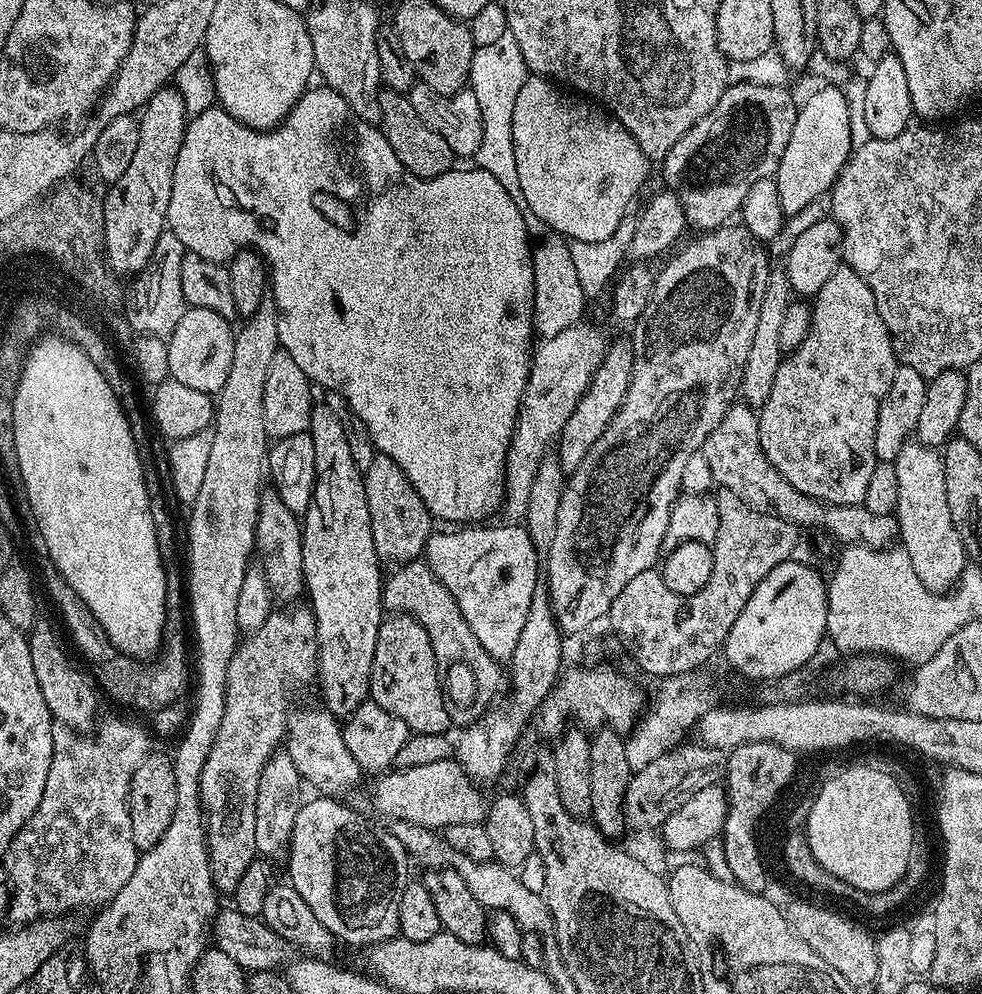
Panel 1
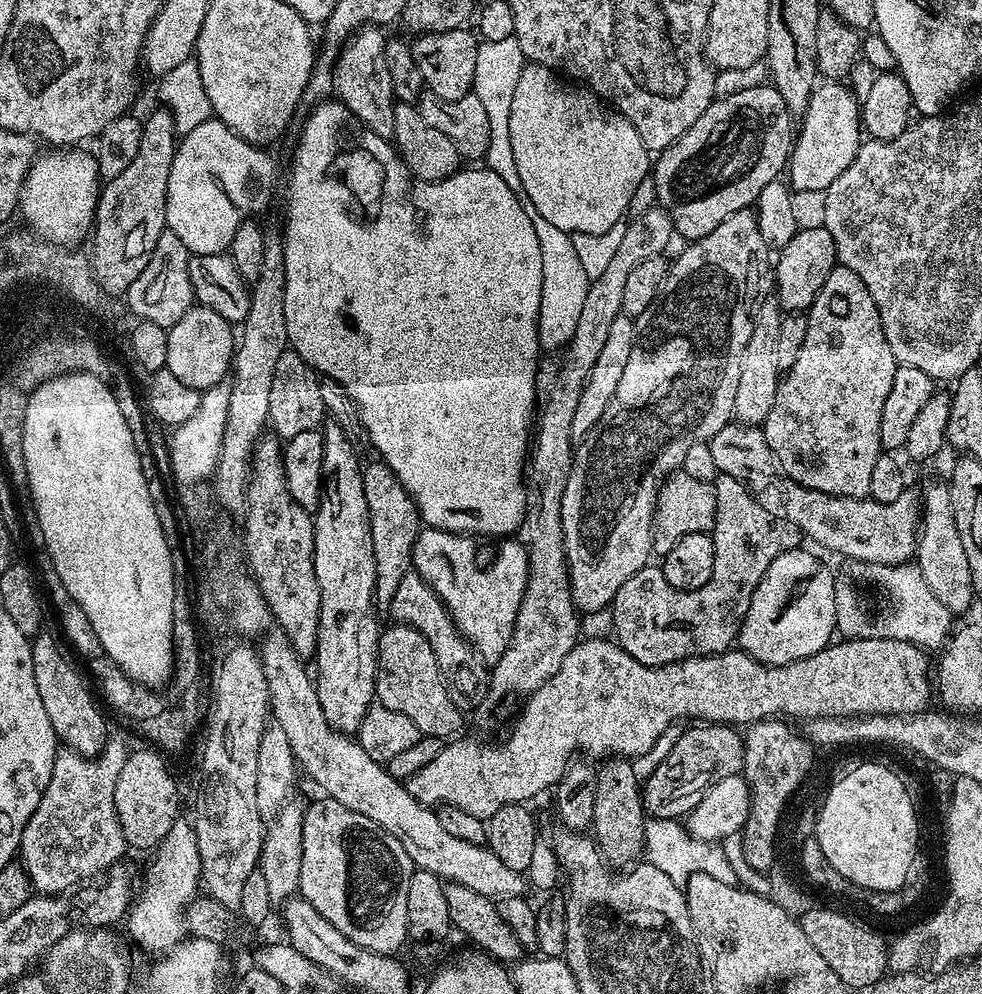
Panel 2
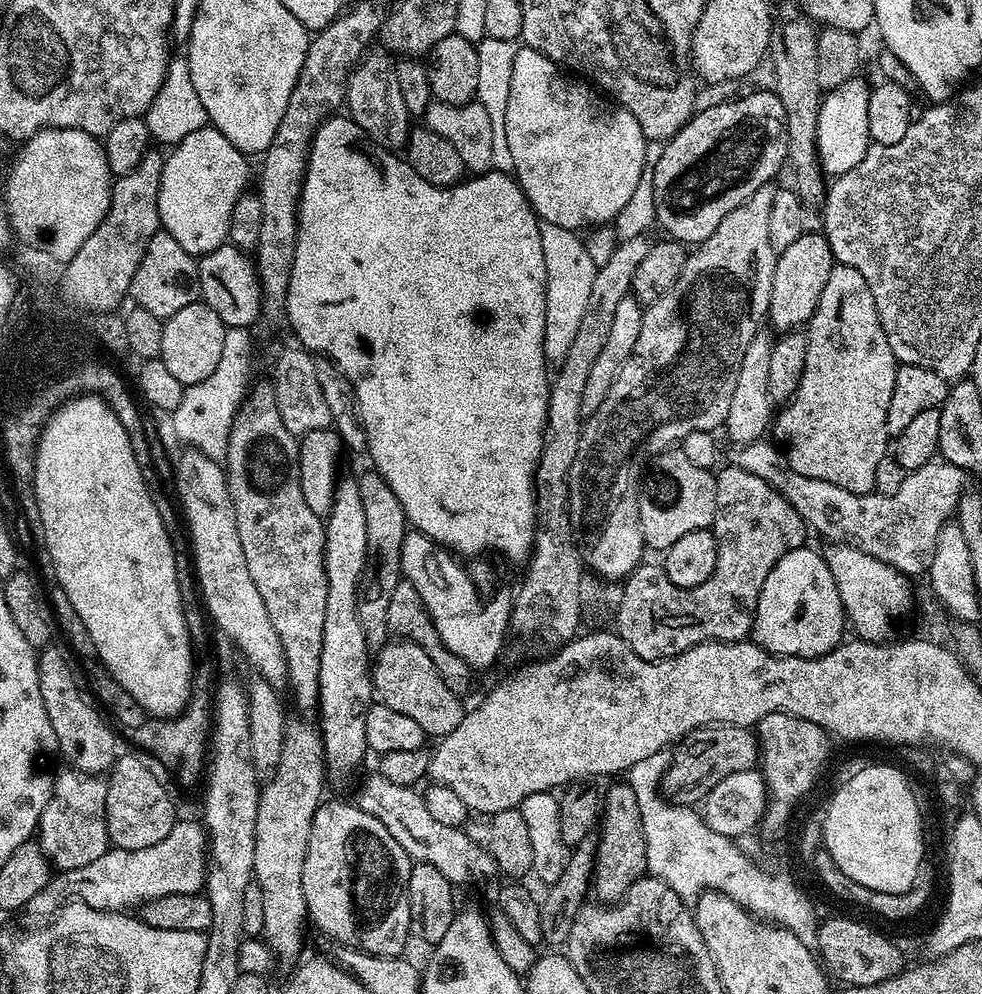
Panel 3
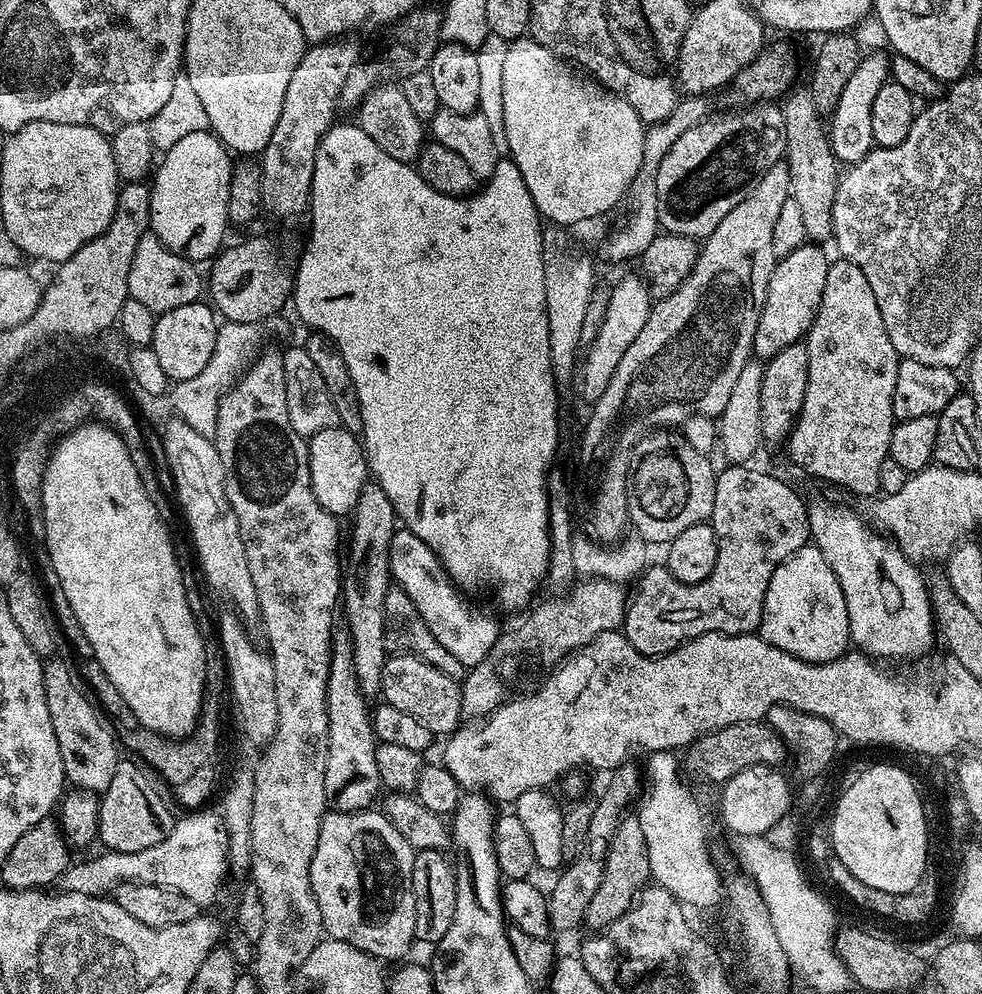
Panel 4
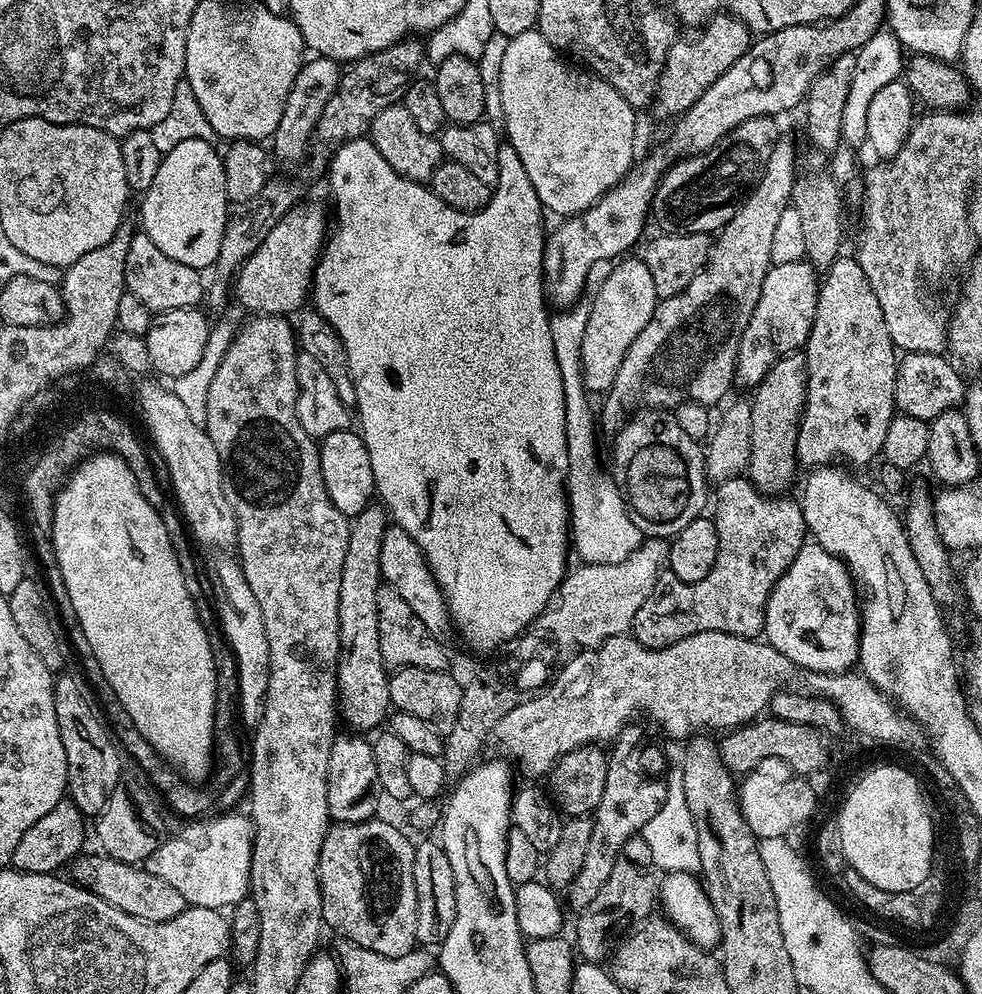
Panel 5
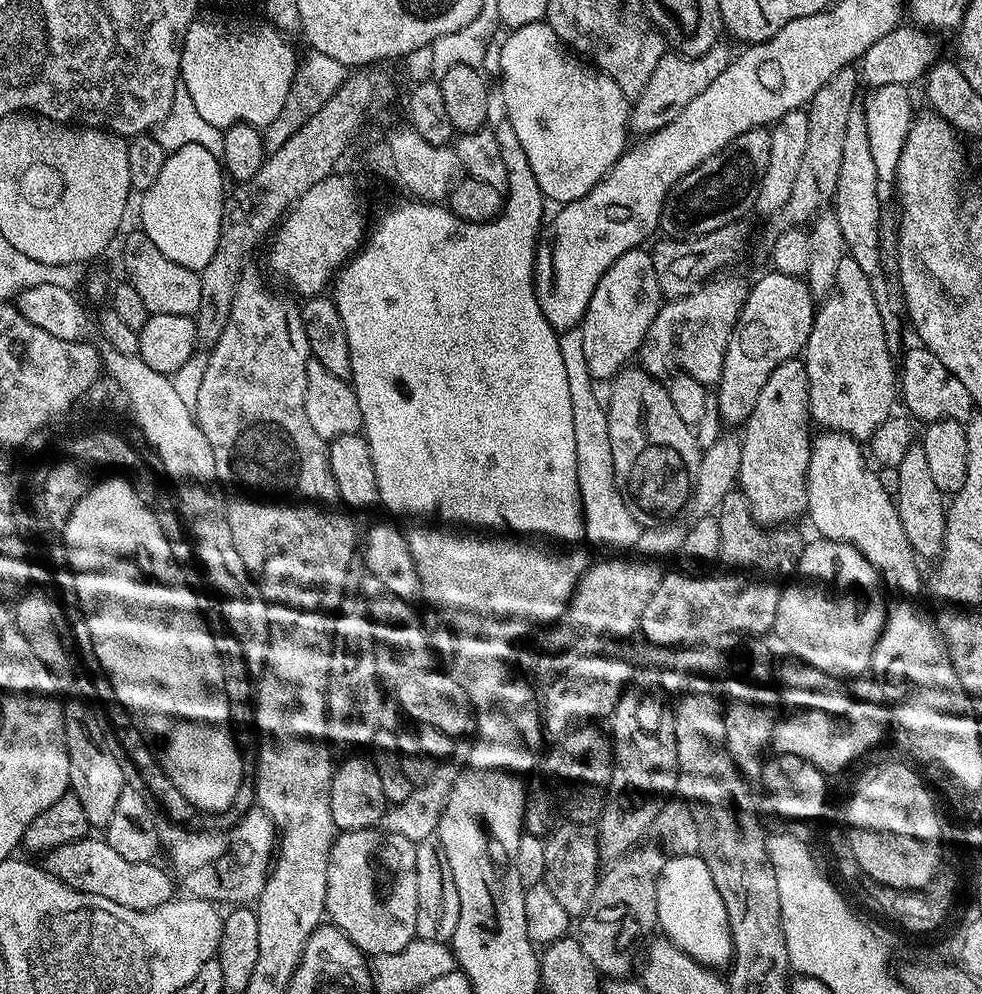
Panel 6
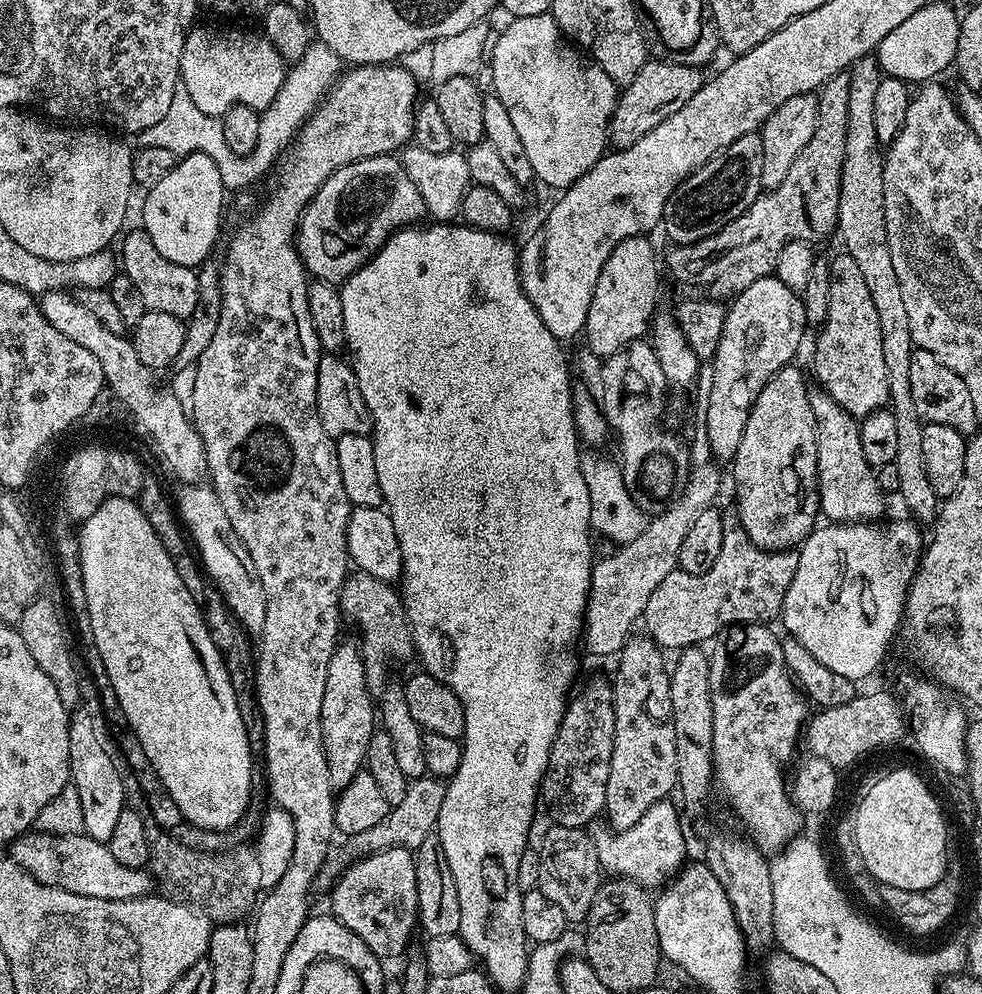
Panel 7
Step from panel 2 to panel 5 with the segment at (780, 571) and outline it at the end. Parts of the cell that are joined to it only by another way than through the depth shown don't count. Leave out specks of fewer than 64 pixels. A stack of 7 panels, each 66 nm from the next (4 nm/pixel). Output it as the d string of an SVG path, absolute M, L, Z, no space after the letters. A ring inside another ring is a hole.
M805 542L770 594L762 636L770 646L774 646L774 650L786 654L797 669L846 672L857 663L860 654L860 610L857 585L843 560L827 552L821 544Z

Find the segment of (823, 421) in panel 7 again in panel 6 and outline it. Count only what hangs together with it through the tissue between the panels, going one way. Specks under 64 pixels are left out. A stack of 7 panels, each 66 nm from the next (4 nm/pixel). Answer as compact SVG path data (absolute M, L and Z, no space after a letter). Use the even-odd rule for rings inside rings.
M821 431L819 436L812 441L812 457L808 467L806 516L807 519L812 519L813 526L820 531L817 533L823 539L841 540L847 544L853 544L876 567L881 581L887 587L889 584L894 591L901 592L904 596L916 596L920 588L922 592L922 576L920 580L919 568L921 565L918 563L916 551L912 549L906 538L906 530L902 530L902 518L898 518L893 493L882 490L882 482L878 482L876 474L877 469L870 463L861 441L847 436L845 432Z

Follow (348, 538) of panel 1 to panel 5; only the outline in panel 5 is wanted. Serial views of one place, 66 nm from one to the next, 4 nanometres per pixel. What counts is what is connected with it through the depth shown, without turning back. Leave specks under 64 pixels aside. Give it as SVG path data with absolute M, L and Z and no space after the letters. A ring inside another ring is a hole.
M344 734L337 735L336 741L332 744L330 750L330 766L328 767L328 781L326 782L326 802L328 803L328 815L337 824L353 824L354 822L362 822L363 820L373 819L377 815L376 812L380 808L380 800L382 801L382 793L380 790L380 783L378 782L378 770L374 766L374 750L371 743L366 739L363 740L363 735L360 734L348 734L352 736L344 736Z

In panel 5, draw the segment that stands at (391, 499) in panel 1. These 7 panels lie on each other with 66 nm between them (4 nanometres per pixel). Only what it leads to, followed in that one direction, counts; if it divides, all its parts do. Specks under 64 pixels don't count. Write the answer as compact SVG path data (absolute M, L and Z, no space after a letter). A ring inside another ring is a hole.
M373 502L368 505L366 510L362 510L362 514L351 517L348 529L350 530L350 538L346 542L346 562L342 562L342 590L338 590L338 634L340 635L340 657L336 660L336 695L338 697L338 712L341 717L348 719L349 729L364 730L360 728L376 728L379 729L380 723L387 721L390 716L390 709L392 708L392 699L390 698L390 682L388 677L390 675L389 669L384 666L384 659L382 658L382 642L378 634L378 622L380 621L380 611L378 610L378 594L382 587L380 578L380 559L382 558L382 538L384 532L388 529L390 517L379 503Z

